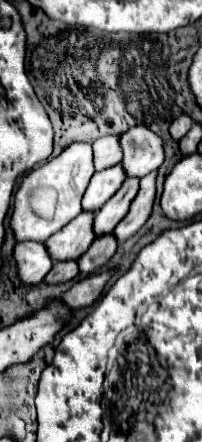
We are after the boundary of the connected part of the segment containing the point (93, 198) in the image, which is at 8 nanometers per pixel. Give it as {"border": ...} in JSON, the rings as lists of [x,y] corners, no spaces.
{"border":[[[118,163],[112,169],[102,169],[100,173],[94,173],[84,199],[82,199],[82,209],[84,211],[98,211],[124,183],[124,167]]]}

